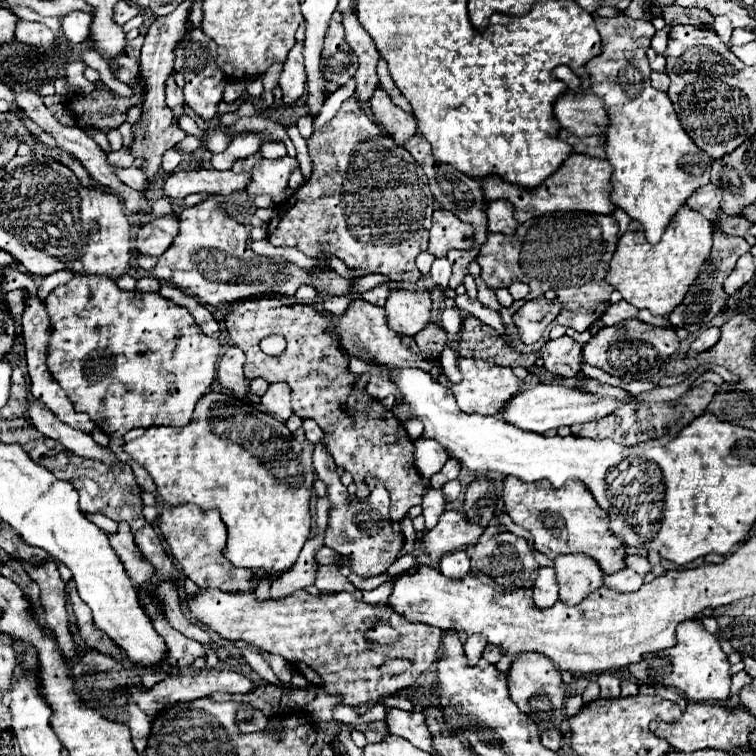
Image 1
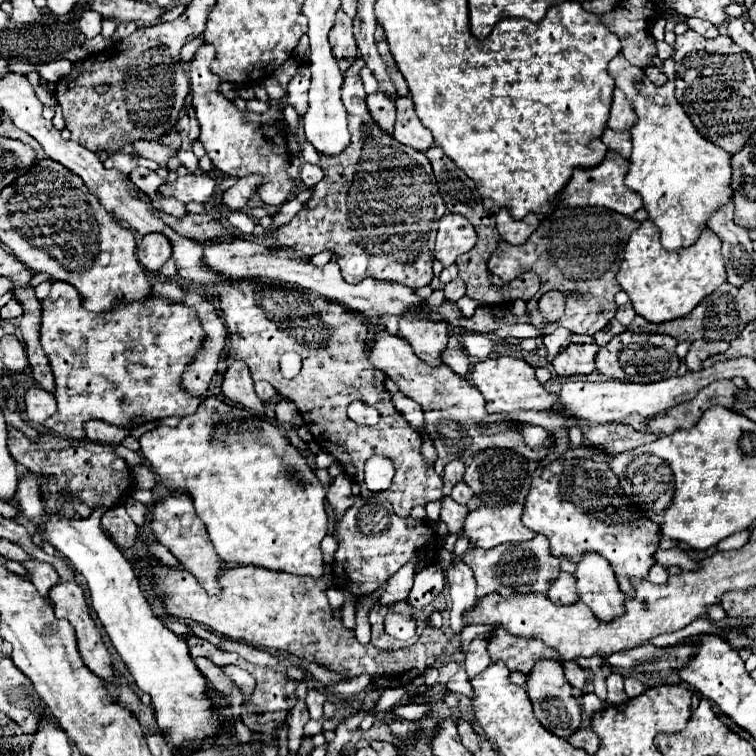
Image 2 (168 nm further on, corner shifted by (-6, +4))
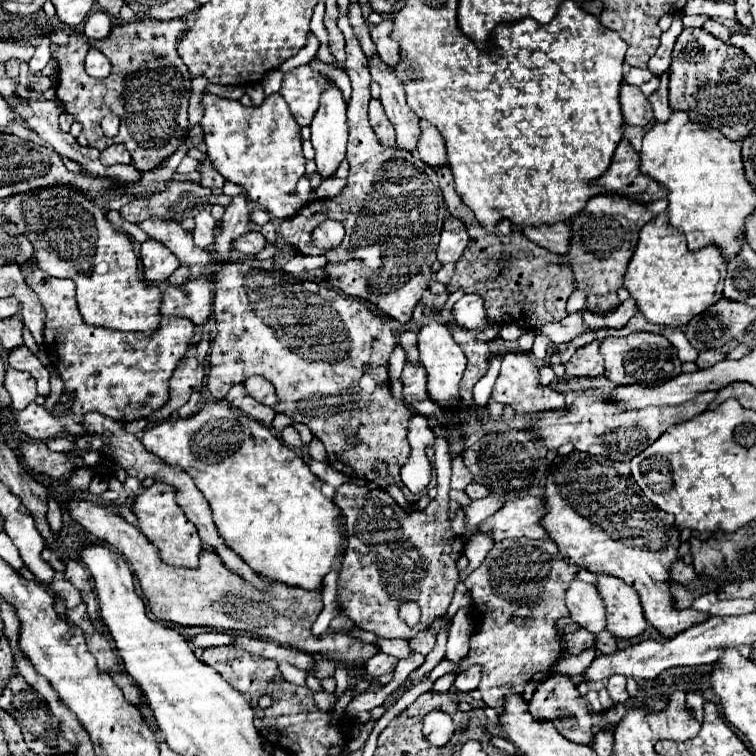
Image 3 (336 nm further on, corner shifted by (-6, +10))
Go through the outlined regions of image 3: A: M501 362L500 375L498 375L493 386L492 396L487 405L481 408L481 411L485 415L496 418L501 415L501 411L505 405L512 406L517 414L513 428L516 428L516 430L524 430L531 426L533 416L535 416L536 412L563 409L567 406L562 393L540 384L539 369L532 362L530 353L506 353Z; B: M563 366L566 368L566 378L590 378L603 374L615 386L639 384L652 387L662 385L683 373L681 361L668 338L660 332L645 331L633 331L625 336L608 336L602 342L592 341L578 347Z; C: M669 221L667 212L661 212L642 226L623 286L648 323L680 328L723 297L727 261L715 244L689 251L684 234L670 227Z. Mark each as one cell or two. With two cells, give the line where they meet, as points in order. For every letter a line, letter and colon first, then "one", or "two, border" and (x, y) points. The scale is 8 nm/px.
A: one
B: two, border (600, 342), (598, 351), (602, 357), (603, 373)
C: one

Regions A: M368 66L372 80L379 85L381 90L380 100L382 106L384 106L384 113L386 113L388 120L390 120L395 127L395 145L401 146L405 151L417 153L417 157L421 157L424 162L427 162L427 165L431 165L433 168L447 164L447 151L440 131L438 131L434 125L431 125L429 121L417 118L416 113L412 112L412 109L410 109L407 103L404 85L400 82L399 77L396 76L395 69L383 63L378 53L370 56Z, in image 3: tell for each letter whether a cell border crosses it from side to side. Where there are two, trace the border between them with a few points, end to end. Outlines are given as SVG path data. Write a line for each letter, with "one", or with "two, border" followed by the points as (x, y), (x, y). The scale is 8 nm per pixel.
A: two, border (419, 118), (418, 125), (420, 129), (416, 137), (415, 151)

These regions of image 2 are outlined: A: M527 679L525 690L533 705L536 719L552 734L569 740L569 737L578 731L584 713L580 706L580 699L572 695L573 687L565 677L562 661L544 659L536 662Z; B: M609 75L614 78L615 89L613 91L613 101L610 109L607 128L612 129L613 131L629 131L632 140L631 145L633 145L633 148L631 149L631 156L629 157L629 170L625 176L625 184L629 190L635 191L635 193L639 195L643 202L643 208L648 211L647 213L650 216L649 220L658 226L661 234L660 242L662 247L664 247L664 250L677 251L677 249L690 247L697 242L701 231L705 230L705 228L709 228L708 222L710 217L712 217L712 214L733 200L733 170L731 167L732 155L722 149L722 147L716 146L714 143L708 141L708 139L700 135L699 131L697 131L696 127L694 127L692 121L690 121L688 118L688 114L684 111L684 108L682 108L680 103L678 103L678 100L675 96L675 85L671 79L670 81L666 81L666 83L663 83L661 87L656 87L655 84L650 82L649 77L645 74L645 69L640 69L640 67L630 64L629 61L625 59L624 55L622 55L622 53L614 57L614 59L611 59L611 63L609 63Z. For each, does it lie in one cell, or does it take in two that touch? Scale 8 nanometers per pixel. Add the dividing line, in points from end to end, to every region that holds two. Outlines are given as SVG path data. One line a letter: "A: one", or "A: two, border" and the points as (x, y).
A: one
B: two, border (615, 87), (617, 86), (622, 91), (636, 113), (636, 122), (628, 130)

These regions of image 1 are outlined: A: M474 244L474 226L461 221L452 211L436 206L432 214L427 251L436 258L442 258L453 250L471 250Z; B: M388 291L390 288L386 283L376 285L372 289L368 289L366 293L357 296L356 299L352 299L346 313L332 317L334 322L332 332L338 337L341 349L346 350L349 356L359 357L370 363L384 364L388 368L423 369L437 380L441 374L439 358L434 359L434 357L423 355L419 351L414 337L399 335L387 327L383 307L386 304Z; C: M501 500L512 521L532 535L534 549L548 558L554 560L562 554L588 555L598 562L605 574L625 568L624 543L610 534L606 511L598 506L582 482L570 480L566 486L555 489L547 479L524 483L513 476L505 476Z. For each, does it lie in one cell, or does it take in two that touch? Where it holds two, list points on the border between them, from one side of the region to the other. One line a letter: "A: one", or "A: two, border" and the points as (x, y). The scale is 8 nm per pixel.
A: one
B: two, border (360, 296), (371, 302), (382, 308)
C: one

